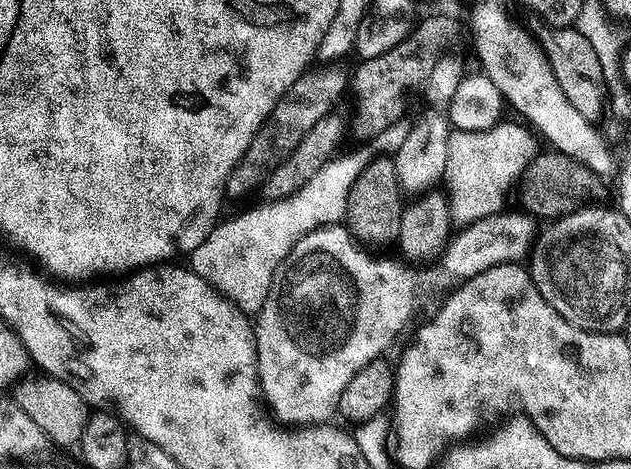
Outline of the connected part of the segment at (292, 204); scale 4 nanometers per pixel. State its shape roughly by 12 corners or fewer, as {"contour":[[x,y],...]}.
{"contour":[[344,150],[297,193],[216,223],[191,271],[248,315],[293,245],[346,216]]}

